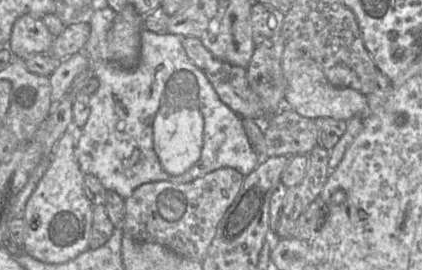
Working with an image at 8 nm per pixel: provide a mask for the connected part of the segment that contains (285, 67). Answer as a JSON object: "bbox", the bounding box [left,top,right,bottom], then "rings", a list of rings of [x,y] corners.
{"bbox":[282,41,367,121],"rings":[[[286,41],[282,55],[282,71],[286,81],[285,106],[312,120],[330,117],[347,121],[354,116],[367,115],[367,97],[358,91],[333,86],[320,66],[292,41]]]}

